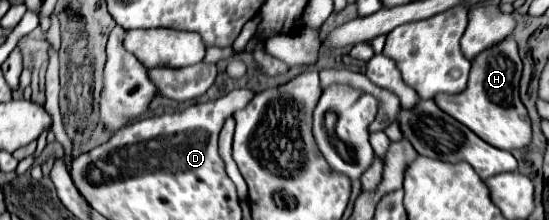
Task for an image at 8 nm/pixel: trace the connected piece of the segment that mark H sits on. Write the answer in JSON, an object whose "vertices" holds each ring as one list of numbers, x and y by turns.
{"vertices":[[503,39,487,51,481,51,481,55,471,61,469,81,461,95,437,95,435,103,493,147,505,151,527,147,531,143,531,121,519,99,521,71,523,63,519,59,515,39]]}

